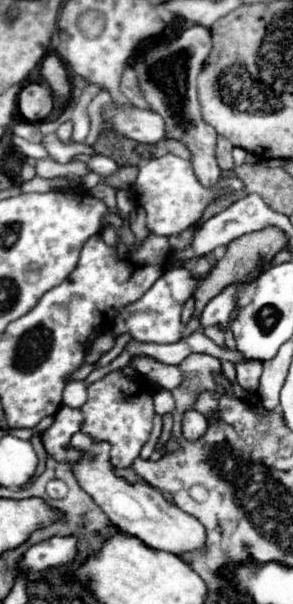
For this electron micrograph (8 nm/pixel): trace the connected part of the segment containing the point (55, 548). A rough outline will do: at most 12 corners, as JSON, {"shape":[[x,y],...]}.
{"shape":[[55,536],[31,546],[21,566],[31,580],[71,564],[77,540]]}

